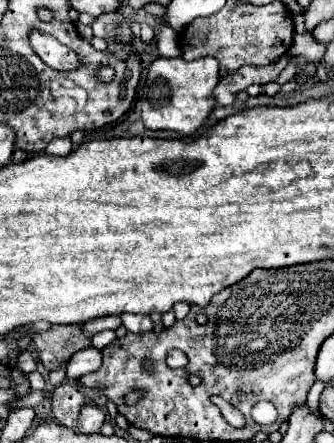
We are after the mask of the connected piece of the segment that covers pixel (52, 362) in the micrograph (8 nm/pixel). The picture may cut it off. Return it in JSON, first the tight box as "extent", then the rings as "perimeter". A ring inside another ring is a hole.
{"extent":[33,325,91,371],"perimeter":[[[81,325],[69,327],[49,327],[47,331],[33,333],[33,345],[45,369],[55,371],[63,367],[69,357],[85,347],[91,347],[91,337],[85,335]]]}

